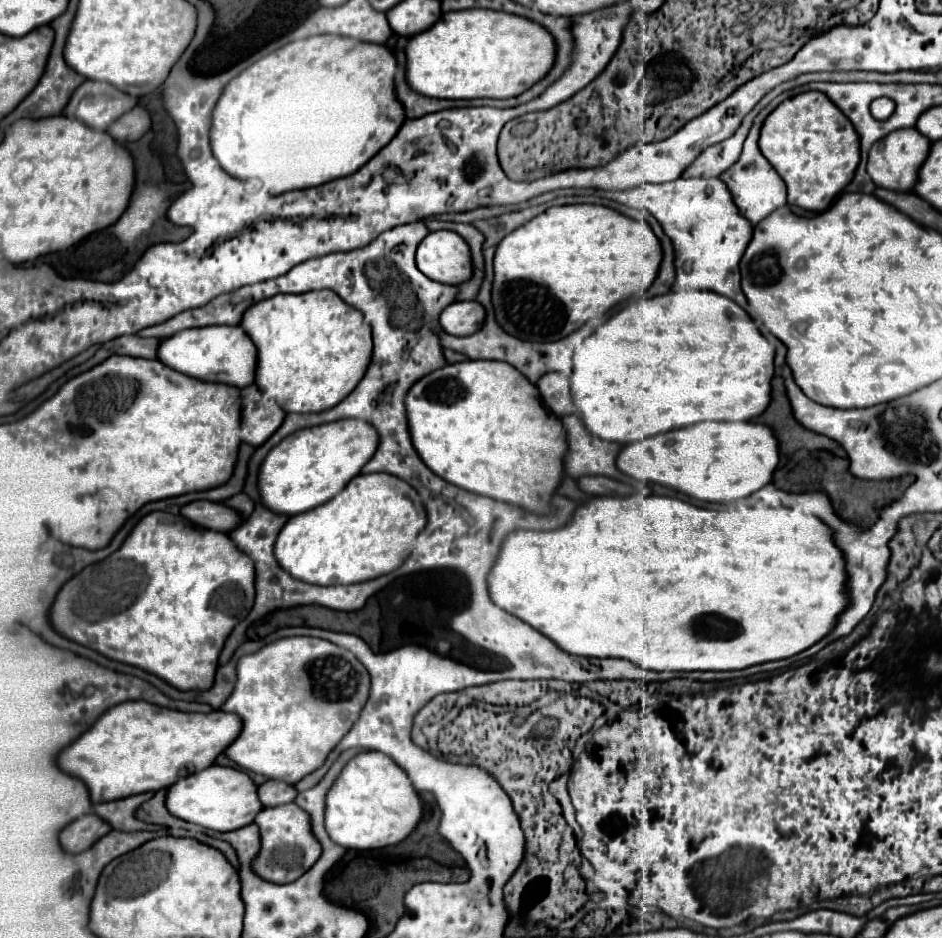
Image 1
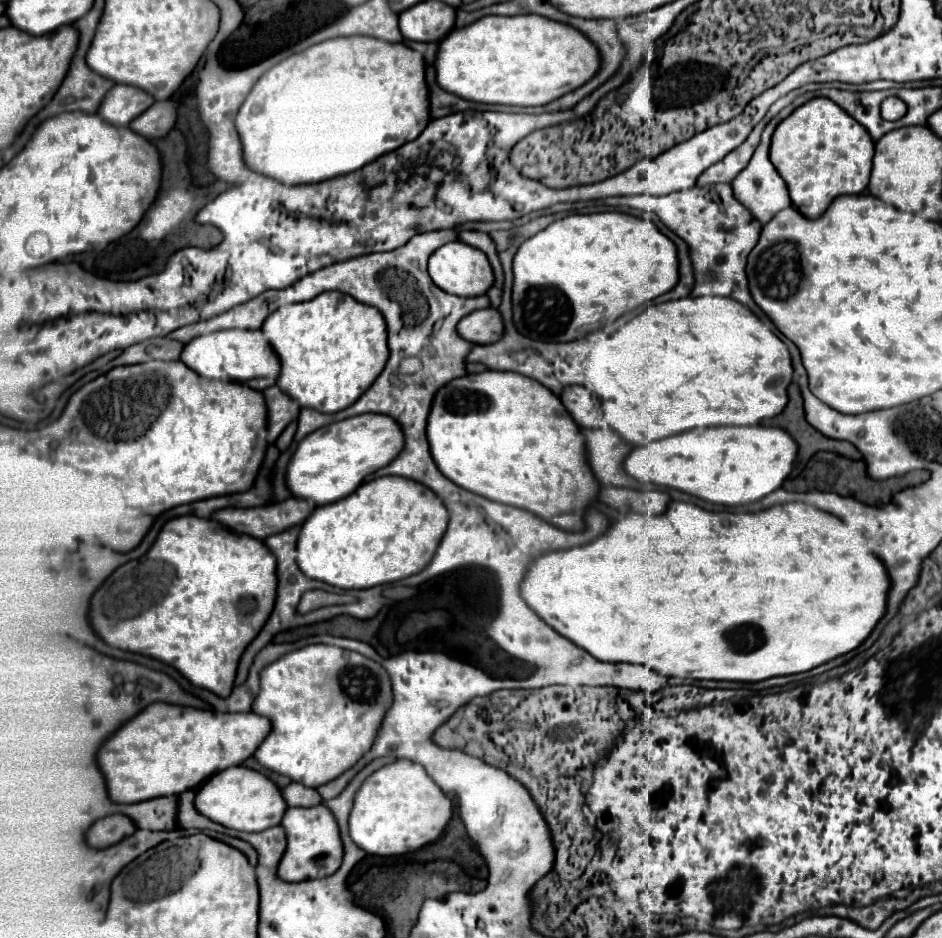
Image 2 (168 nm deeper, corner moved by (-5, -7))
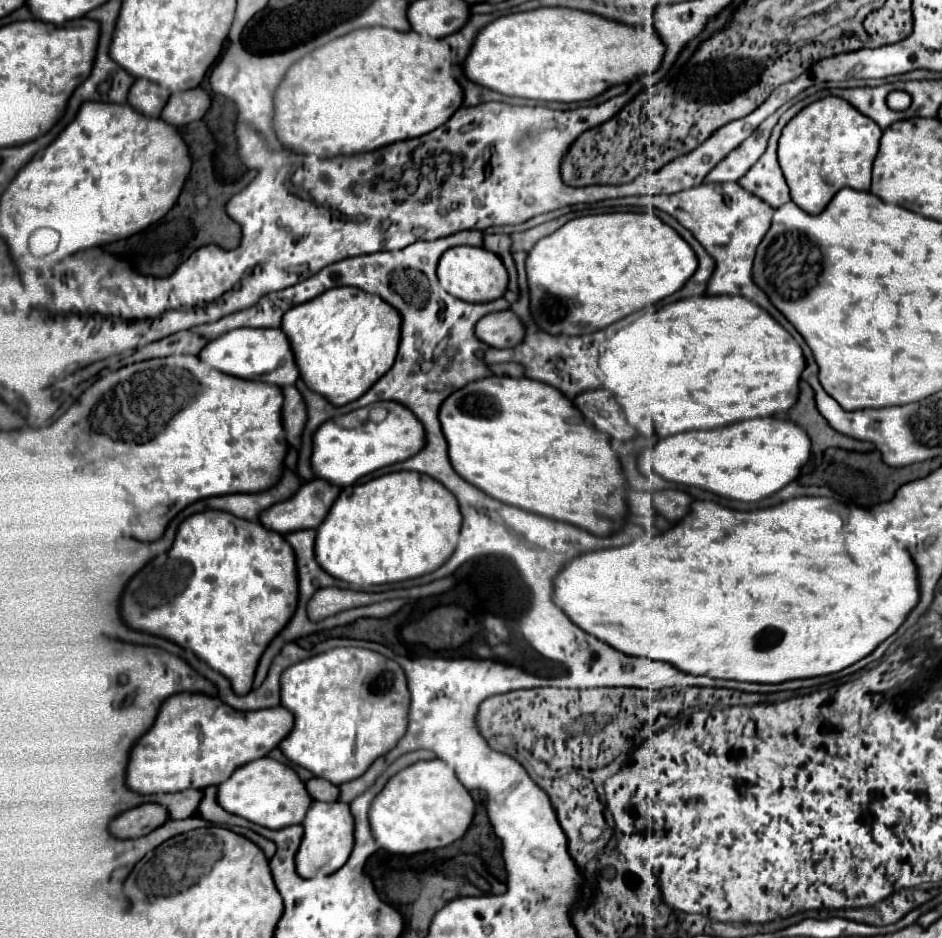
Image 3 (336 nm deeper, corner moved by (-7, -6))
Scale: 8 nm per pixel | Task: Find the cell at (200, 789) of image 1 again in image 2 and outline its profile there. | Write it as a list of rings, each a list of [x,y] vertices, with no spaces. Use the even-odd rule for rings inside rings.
[[[232,766],[210,776],[200,786],[200,790],[196,790],[194,808],[212,822],[238,832],[262,832],[266,828],[278,826],[286,812],[286,804],[276,784],[268,780],[262,772],[244,766]]]

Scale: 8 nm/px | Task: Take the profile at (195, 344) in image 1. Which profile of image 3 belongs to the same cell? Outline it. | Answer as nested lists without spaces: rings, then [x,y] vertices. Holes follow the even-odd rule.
[[[234,329],[210,341],[198,357],[222,373],[252,381],[266,381],[278,387],[294,385],[298,379],[298,367],[294,363],[294,353],[290,351],[290,341],[280,329]]]

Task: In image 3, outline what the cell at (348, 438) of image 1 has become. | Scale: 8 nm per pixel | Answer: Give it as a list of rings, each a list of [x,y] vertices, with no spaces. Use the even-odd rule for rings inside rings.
[[[376,401],[372,405],[350,411],[320,425],[320,429],[314,435],[312,469],[320,479],[326,479],[338,487],[348,487],[356,479],[376,469],[410,459],[424,447],[424,443],[426,443],[424,425],[408,407],[398,405],[396,401]],[[372,407],[384,407],[388,411],[386,419],[378,423],[370,421]]]

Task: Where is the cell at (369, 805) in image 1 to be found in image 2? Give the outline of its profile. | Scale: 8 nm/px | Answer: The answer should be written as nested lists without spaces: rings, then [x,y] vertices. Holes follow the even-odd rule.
[[[396,760],[370,774],[354,796],[348,818],[352,842],[368,854],[400,856],[434,842],[452,816],[452,802],[440,794],[420,764]]]

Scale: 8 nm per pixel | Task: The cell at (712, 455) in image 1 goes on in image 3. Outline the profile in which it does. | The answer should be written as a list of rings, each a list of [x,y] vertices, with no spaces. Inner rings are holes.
[[[760,417],[720,429],[664,437],[656,447],[642,451],[638,465],[644,471],[644,461],[650,463],[660,477],[672,483],[694,485],[726,499],[758,501],[794,481],[808,457],[810,437],[800,425],[786,419]]]

